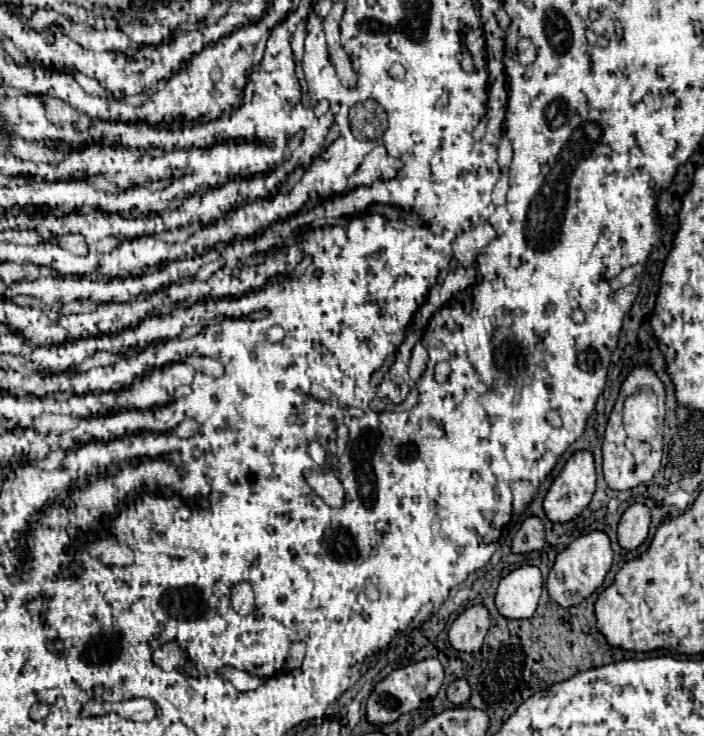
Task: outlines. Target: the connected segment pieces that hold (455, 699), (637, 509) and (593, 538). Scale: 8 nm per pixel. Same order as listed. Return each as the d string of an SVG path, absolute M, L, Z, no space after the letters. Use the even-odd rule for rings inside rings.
M456 679L454 683L450 683L448 687L448 699L454 705L464 705L470 699L470 687L466 683L466 679Z
M632 503L618 523L618 543L624 549L636 549L646 537L650 527L650 509L644 503Z
M592 531L588 535L574 539L564 551L556 555L554 567L546 581L546 589L552 601L556 601L558 605L562 607L578 605L604 583L604 577L610 571L610 565L612 565L612 547L610 547L608 535L604 531Z

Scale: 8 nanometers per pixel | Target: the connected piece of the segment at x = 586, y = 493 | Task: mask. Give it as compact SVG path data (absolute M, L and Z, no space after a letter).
M576 451L562 467L560 475L552 481L546 497L544 511L550 521L566 523L578 517L592 501L596 489L594 455L590 451Z

